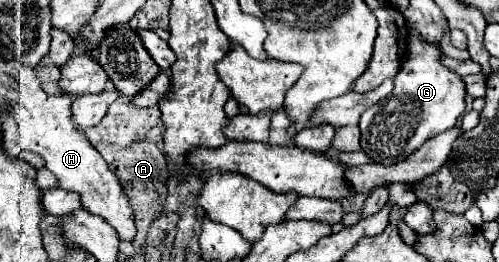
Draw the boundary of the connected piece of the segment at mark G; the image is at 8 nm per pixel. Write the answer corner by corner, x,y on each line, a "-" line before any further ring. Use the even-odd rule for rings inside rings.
409,28
407,56
395,76
395,88
381,102
363,112
361,150
379,164
395,164
403,156
409,156
425,140
453,128
465,112
465,82
459,74
441,64
443,52
437,42
425,40
415,28

